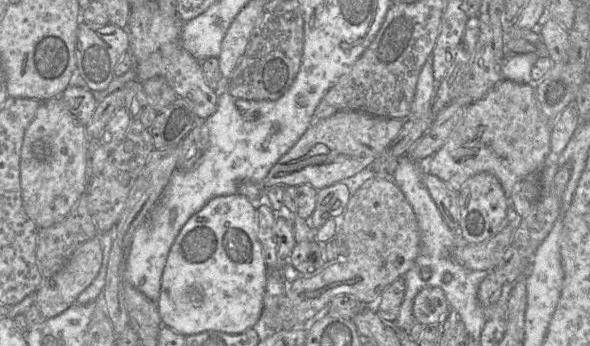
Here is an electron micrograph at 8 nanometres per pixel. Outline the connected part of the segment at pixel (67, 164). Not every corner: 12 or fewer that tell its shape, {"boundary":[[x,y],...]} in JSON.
{"boundary":[[61,97],[23,140],[22,200],[37,227],[86,192],[88,136]]}

